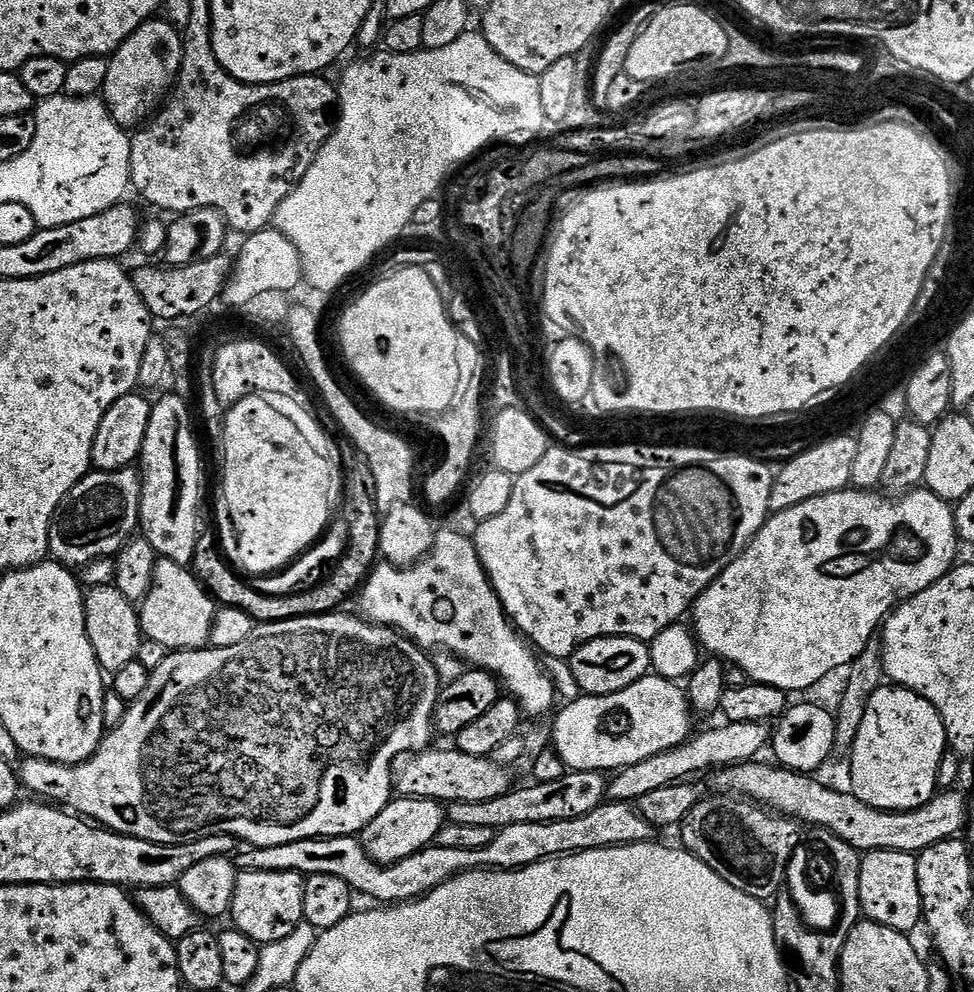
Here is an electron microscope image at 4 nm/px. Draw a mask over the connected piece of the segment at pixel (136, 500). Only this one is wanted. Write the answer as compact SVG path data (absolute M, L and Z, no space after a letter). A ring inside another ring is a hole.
M135 467L113 472L89 471L56 507L48 531L48 551L53 561L80 570L96 559L115 557L137 535L140 527L142 486Z

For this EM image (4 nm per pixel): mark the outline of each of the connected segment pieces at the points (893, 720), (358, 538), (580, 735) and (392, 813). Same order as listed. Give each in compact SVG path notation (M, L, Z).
M881 686L870 698L854 742L850 791L862 802L887 812L909 812L937 795L939 764L949 751L946 726L918 694L899 686Z
M340 438L336 444L336 452L340 455L341 466L344 467L345 500L342 500L342 511L350 522L350 536L348 545L339 553L336 563L327 569L328 577L317 588L305 587L303 590L292 590L287 594L252 590L236 577L236 568L228 565L220 557L215 538L204 534L196 544L190 568L213 601L226 608L242 610L254 622L273 624L279 620L296 620L300 616L327 616L328 613L344 606L340 604L346 603L351 596L353 599L359 593L364 581L378 563L382 516L376 506L376 497L372 491L374 478L366 458L356 449L354 442L347 438Z
M655 674L646 675L634 682L634 686L626 686L626 690L614 694L581 694L563 707L551 721L551 747L560 761L574 772L612 774L626 766L634 766L634 762L676 748L694 732L694 712L689 707L685 689L677 681Z
M393 798L389 804L359 833L360 845L374 862L393 864L410 854L421 852L435 841L436 835L446 823L446 808L438 800L418 800L415 798Z

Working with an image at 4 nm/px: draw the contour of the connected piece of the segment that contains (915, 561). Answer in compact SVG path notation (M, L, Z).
M845 490L810 498L790 510L769 515L768 521L760 527L758 534L748 543L742 555L720 571L720 577L694 601L690 609L690 624L699 647L705 653L727 662L731 667L741 668L751 683L774 686L789 694L804 692L807 688L814 687L819 680L826 679L831 672L836 672L839 668L847 669L860 657L862 650L866 650L866 646L877 635L878 629L893 609L922 590L934 586L934 582L945 576L958 560L956 514L949 501L938 498L927 490L903 493L899 498L893 499L896 500L893 504L887 499L891 500L887 495L877 494L872 490Z

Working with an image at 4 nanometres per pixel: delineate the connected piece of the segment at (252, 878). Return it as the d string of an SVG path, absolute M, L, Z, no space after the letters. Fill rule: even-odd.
M241 871L234 886L231 927L246 934L246 938L261 946L282 942L286 934L294 934L294 930L304 924L304 881L305 877L298 872Z

